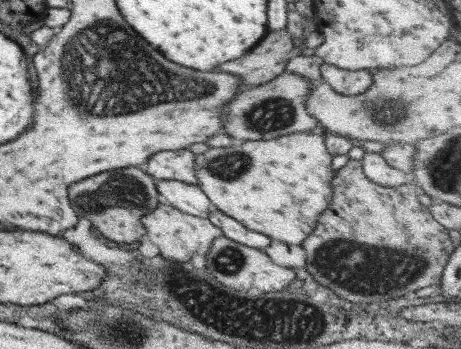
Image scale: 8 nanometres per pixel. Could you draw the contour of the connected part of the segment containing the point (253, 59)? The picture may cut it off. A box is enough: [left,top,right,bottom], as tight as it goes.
[217,29,294,87]

